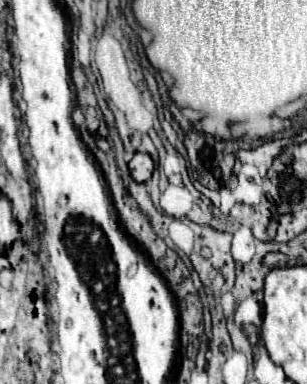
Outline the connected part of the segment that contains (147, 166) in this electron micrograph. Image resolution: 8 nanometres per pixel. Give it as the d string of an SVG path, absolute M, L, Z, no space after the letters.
M136 153L132 157L132 161L128 163L130 167L130 175L134 177L136 183L144 183L152 177L152 171L154 171L154 163L152 163L152 157L148 153Z

